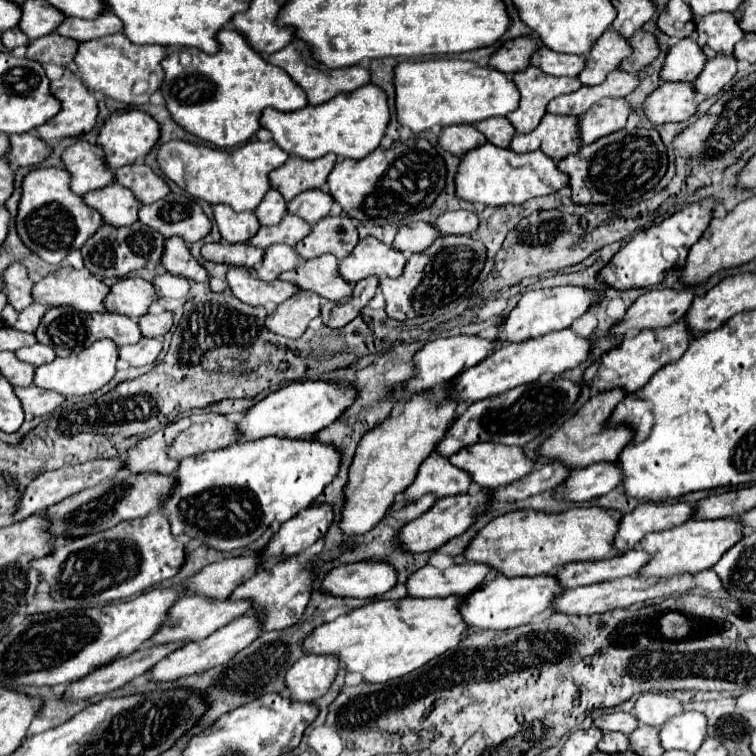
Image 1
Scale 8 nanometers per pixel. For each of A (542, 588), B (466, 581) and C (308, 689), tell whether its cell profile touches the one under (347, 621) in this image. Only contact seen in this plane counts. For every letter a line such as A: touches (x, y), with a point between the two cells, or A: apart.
A: touches (460, 614)
B: touches (434, 596)
C: touches (324, 654)

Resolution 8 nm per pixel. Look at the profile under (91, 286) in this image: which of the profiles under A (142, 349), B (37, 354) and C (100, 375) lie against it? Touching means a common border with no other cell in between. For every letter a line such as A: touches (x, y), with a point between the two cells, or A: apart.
A: apart
B: apart
C: apart

